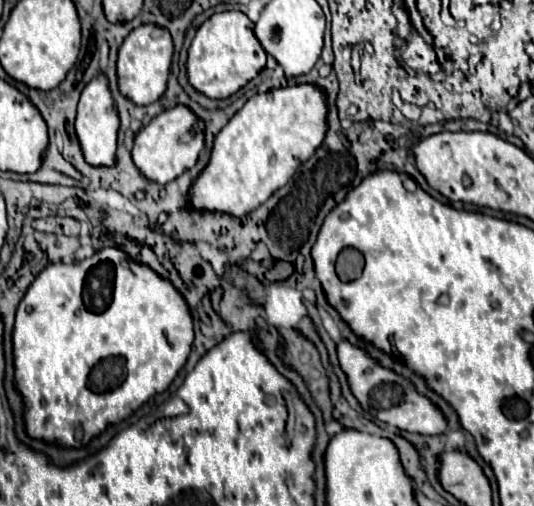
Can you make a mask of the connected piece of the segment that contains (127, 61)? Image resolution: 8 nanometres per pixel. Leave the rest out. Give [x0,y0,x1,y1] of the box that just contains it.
[117,24,173,106]

